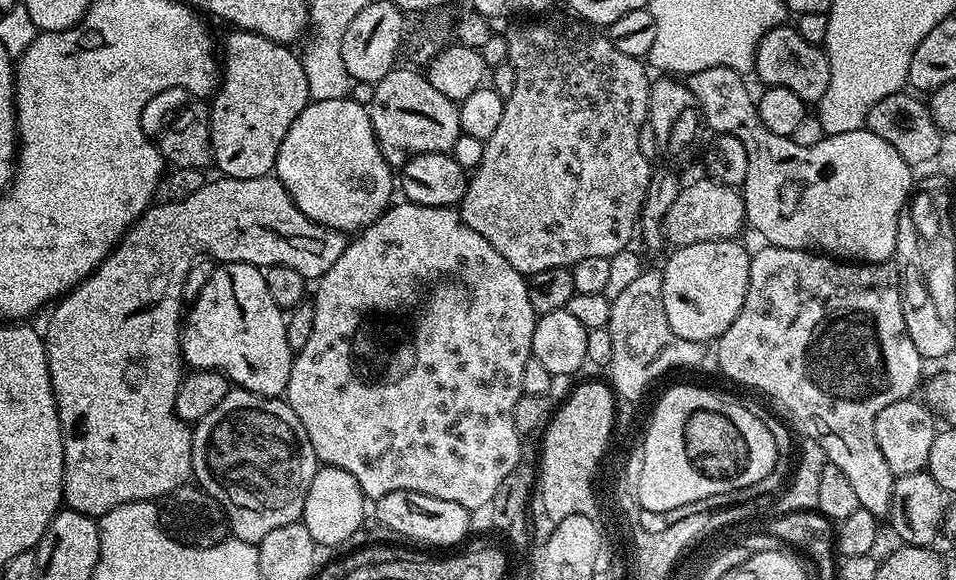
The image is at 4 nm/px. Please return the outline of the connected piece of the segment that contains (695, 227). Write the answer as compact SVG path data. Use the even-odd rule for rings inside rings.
M703 178L693 184L685 183L680 189L674 206L670 206L664 215L662 231L664 239L676 248L690 246L694 242L711 240L731 240L739 237L739 232L746 228L744 198L740 188L731 188L719 184L717 180Z

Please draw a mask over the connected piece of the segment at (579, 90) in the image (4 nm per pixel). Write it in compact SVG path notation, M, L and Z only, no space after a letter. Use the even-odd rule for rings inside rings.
M587 23L576 24L516 24L506 32L508 38L508 63L514 66L514 94L504 101L502 118L494 134L484 141L482 162L469 175L468 189L460 199L458 211L466 226L482 234L502 257L525 278L538 274L538 270L568 268L582 262L582 258L616 258L616 255L632 240L632 231L638 228L640 211L650 186L653 165L638 150L638 130L648 122L648 99L650 98L650 75L645 61L639 56L622 54L603 31L593 30Z

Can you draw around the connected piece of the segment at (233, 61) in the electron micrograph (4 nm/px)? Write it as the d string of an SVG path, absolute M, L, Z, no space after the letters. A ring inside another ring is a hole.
M232 30L228 41L222 44L222 79L210 100L210 111L208 113L208 125L210 126L210 142L212 143L212 158L215 167L220 167L219 175L224 178L258 178L269 175L276 167L278 158L278 146L282 146L282 138L286 138L286 130L294 126L294 118L302 114L302 110L310 103L308 99L308 87L306 86L306 70L303 59L292 53L291 47L283 44L275 44L270 38L260 36L257 32L246 32L243 30Z

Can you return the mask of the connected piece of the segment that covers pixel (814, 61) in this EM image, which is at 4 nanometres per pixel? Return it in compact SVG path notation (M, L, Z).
M772 26L761 35L756 44L754 76L761 80L761 85L794 90L794 94L798 94L805 105L812 106L820 101L822 94L826 94L826 86L830 86L828 53L821 45L806 42L806 38L802 38L794 26Z

